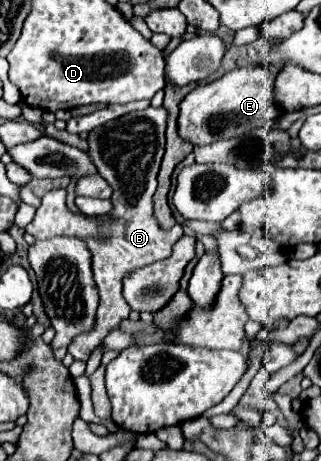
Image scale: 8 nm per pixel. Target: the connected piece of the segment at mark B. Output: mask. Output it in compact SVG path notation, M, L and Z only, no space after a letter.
M148 107L144 111L128 113L100 129L94 129L88 137L92 161L112 187L112 211L108 213L108 223L98 223L94 217L72 215L66 207L66 189L54 189L42 197L42 205L36 211L34 221L26 227L26 233L36 239L48 237L78 237L92 253L92 273L98 287L100 303L96 309L96 323L90 331L80 333L68 345L68 353L78 361L88 361L92 351L102 343L102 339L118 329L120 321L130 315L128 303L122 297L122 279L126 273L150 265L154 261L166 259L172 253L174 243L184 235L180 225L172 229L162 229L152 213L148 213L148 195L156 191L156 175L164 155L164 131L166 131L166 109Z

